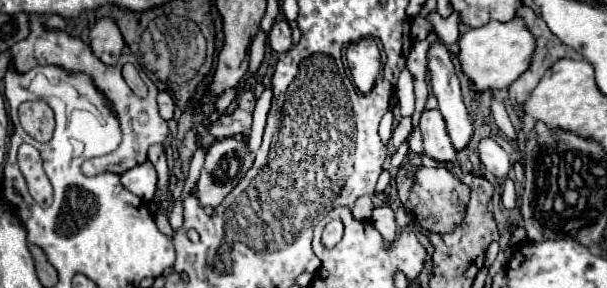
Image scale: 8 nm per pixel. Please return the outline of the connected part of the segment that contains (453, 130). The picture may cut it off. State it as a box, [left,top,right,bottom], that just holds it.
[428,43,474,151]

